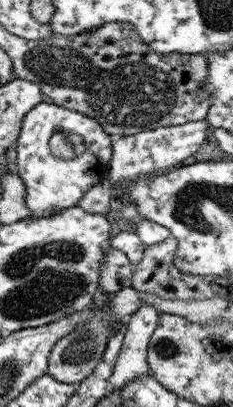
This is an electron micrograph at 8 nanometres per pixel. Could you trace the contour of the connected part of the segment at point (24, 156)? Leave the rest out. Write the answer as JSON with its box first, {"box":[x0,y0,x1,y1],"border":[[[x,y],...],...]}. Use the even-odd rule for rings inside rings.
{"box":[17,102,112,219],"border":[[[42,102],[23,117],[17,138],[17,172],[25,185],[25,202],[36,219],[52,208],[75,206],[107,173],[112,142],[93,117]]]}

